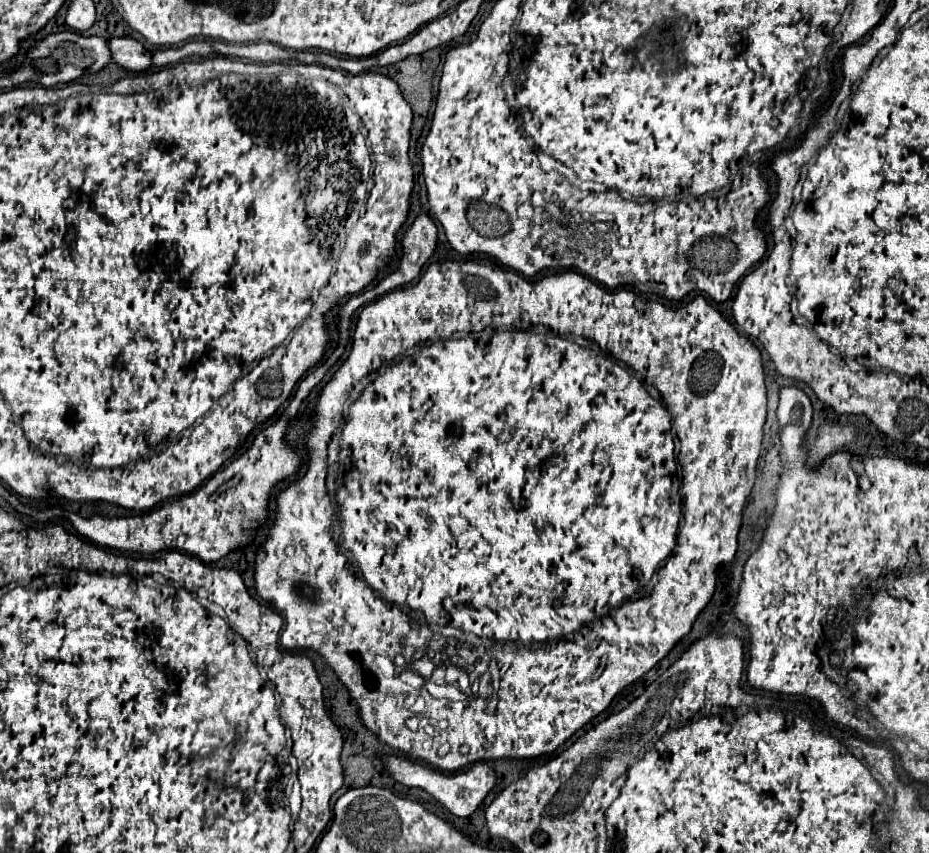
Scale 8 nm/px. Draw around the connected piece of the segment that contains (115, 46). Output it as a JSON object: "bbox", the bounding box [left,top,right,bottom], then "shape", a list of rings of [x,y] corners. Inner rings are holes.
{"bbox":[107,38,151,72],"shape":[[[109,38],[107,44],[111,50],[111,60],[119,66],[135,72],[141,72],[151,66],[151,52],[145,50],[145,46],[133,38]]]}

